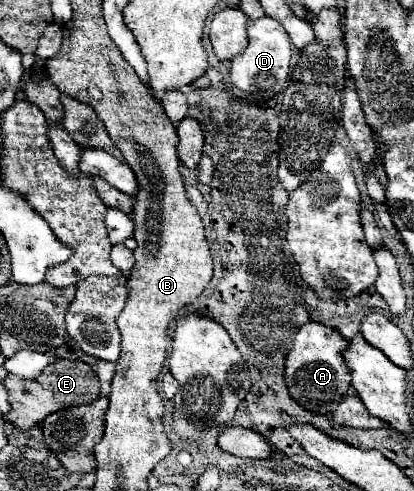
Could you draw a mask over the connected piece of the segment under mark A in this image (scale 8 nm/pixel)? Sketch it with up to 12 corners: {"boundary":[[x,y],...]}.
{"boundary":[[317,321],[297,331],[285,385],[323,413],[347,395],[349,341]]}

